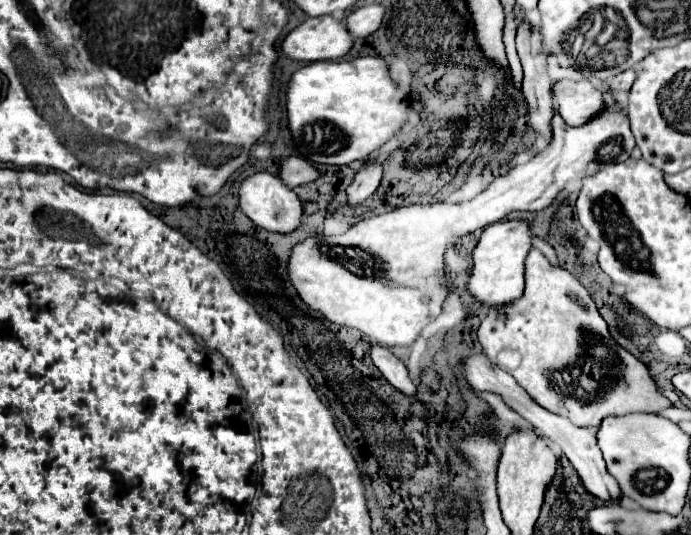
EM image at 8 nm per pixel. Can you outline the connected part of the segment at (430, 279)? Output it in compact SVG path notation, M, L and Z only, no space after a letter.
M616 104L612 110L604 108L598 116L578 128L562 124L562 118L554 114L552 134L552 142L546 146L546 150L530 158L526 164L514 166L506 176L496 178L484 192L464 204L412 204L382 216L362 218L344 234L306 238L304 242L296 244L290 250L286 274L298 292L298 298L314 312L320 312L326 320L338 326L356 328L380 346L410 346L420 336L422 328L442 312L442 304L448 294L442 272L448 242L458 240L460 236L466 236L474 230L486 228L502 220L512 210L534 212L550 206L560 196L568 180L582 180L582 176L598 172L608 162L628 160L634 148L628 116L620 104Z

